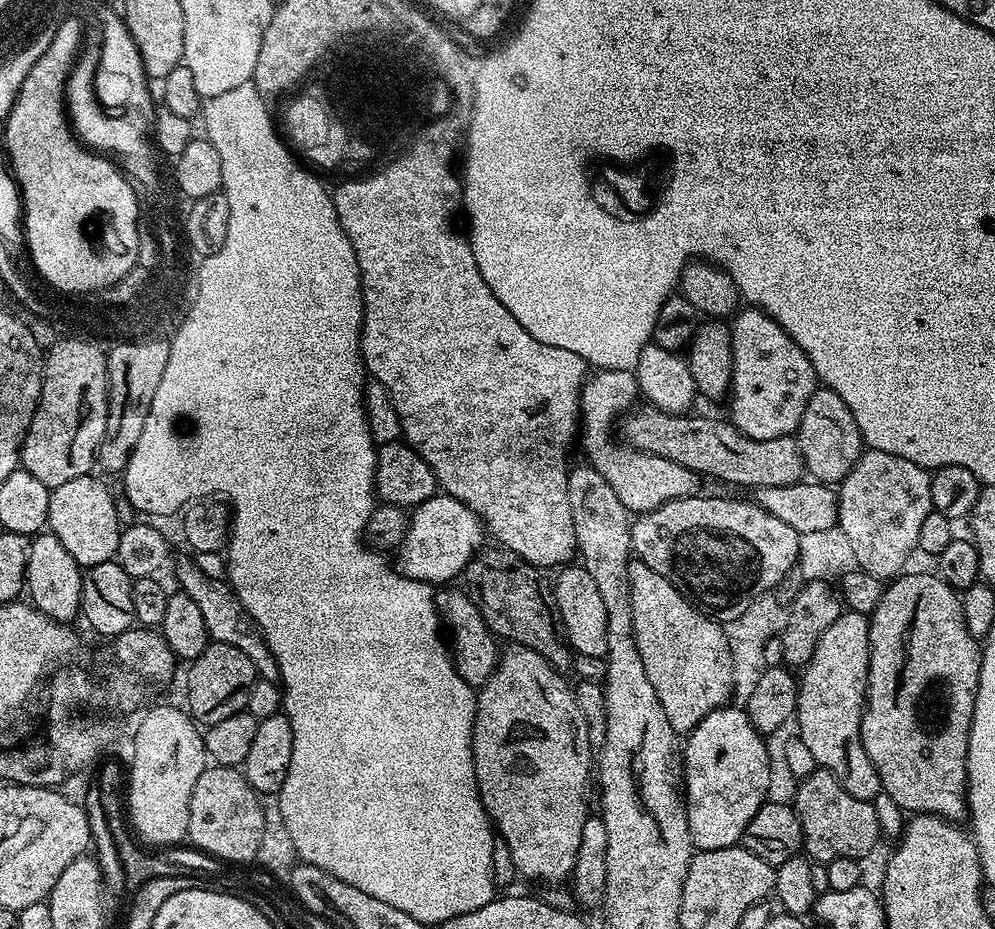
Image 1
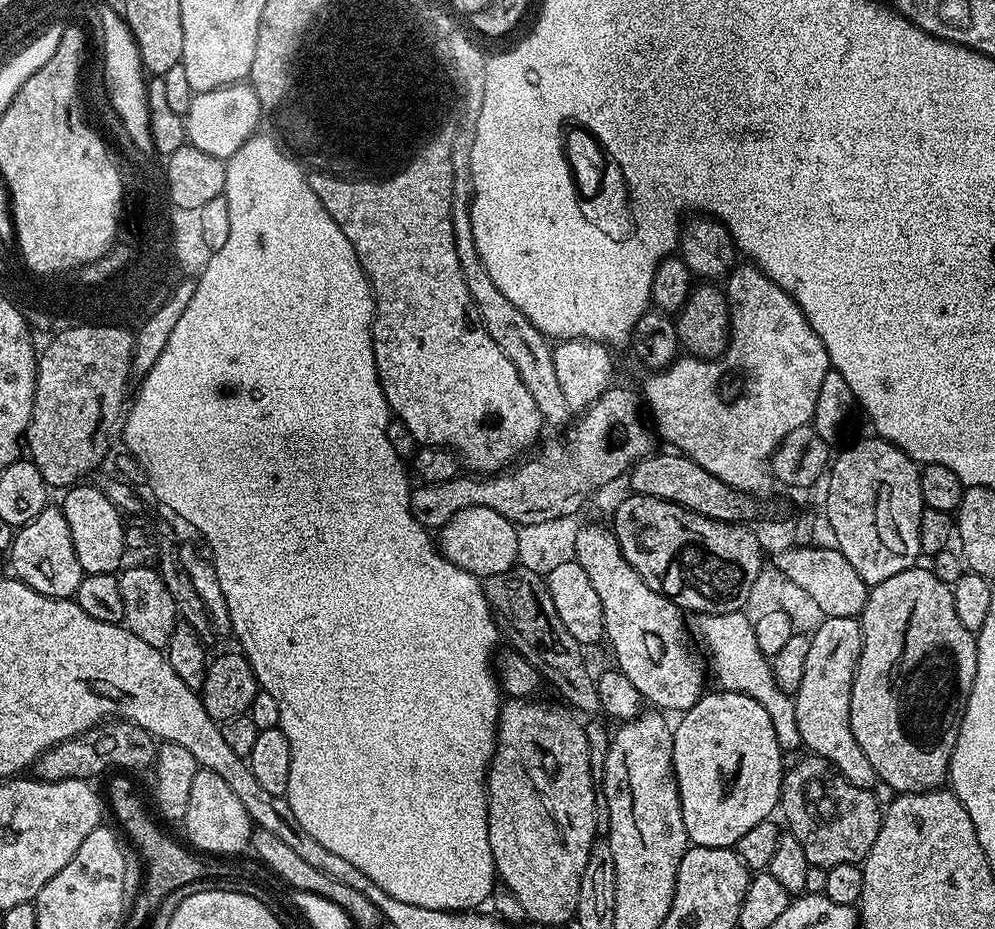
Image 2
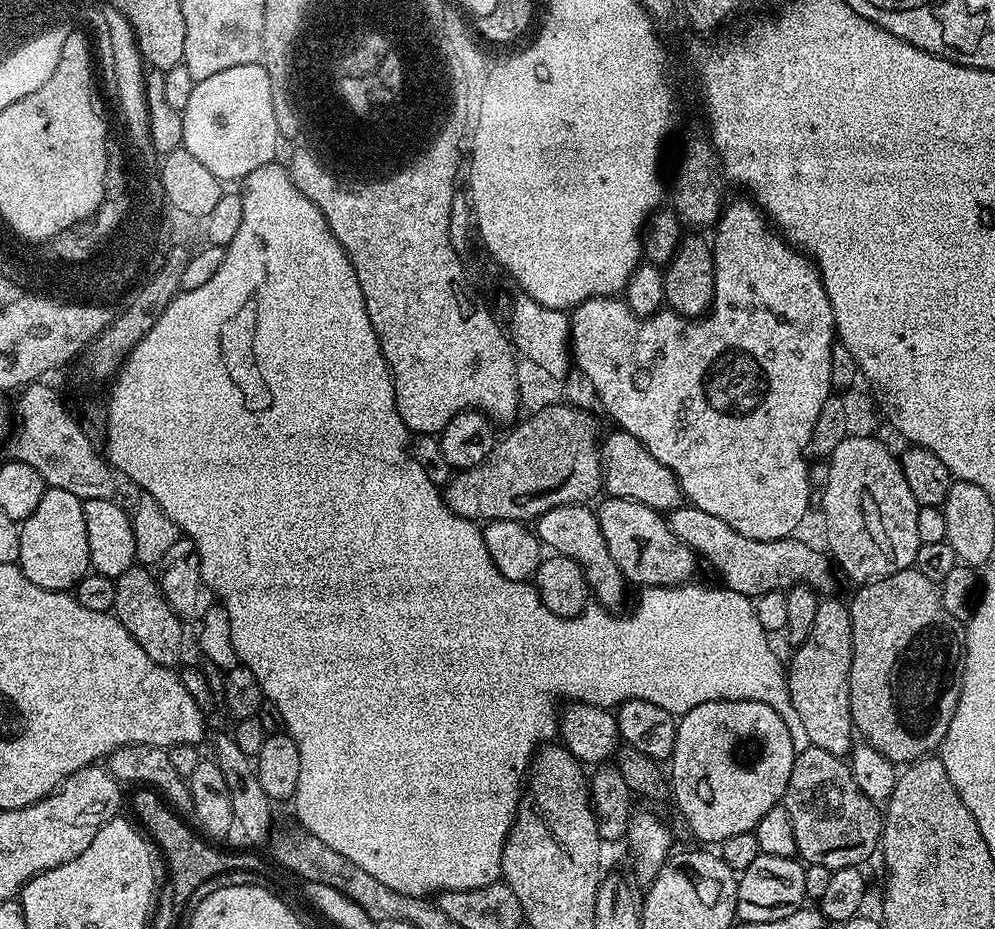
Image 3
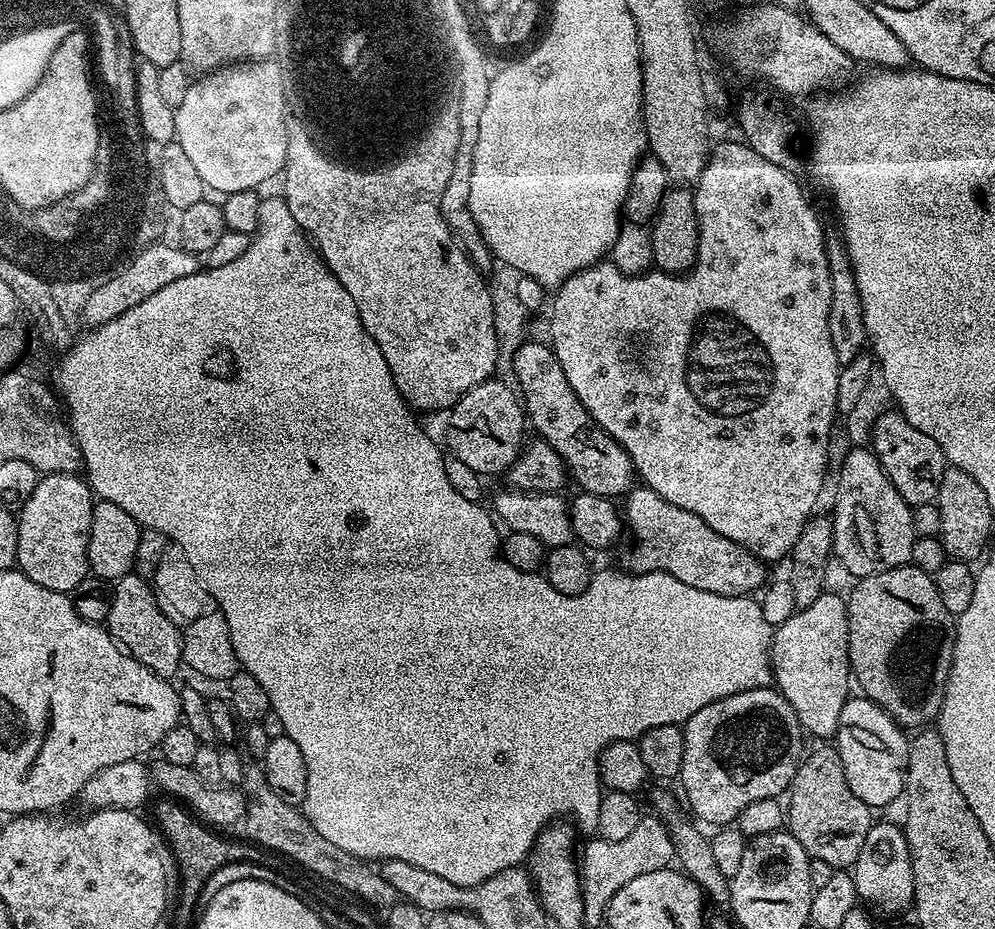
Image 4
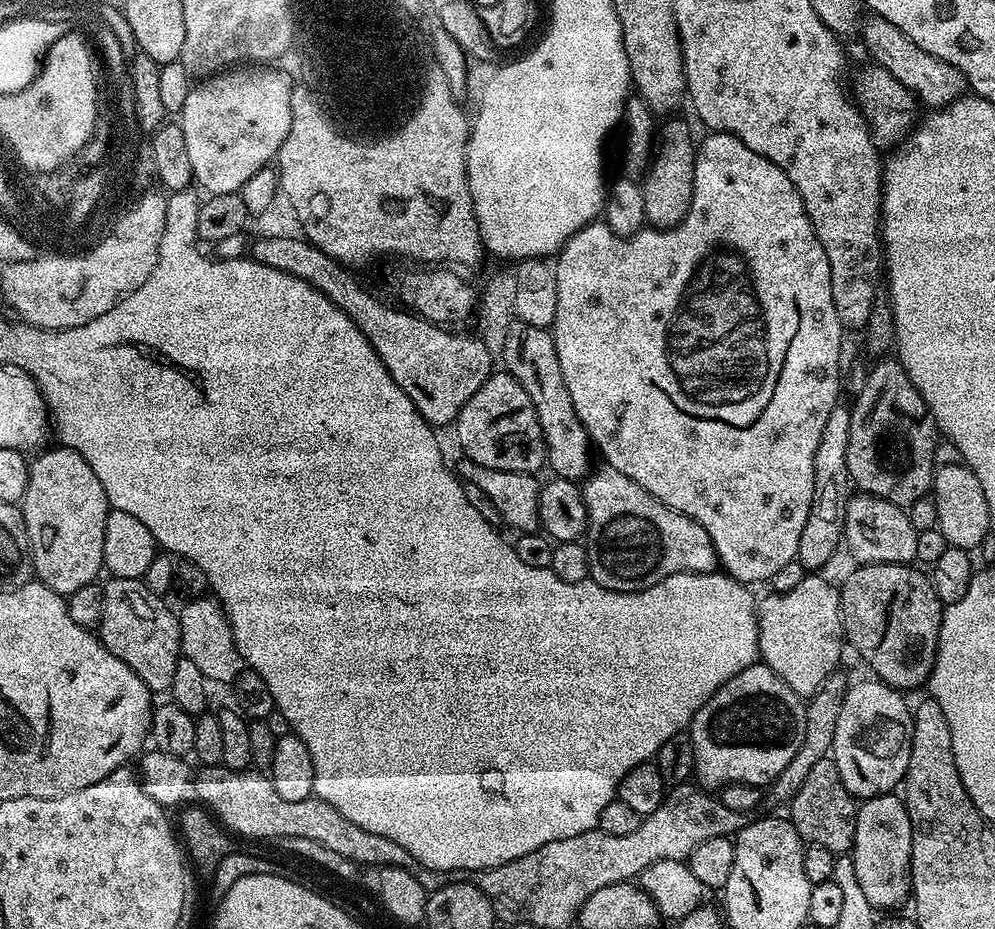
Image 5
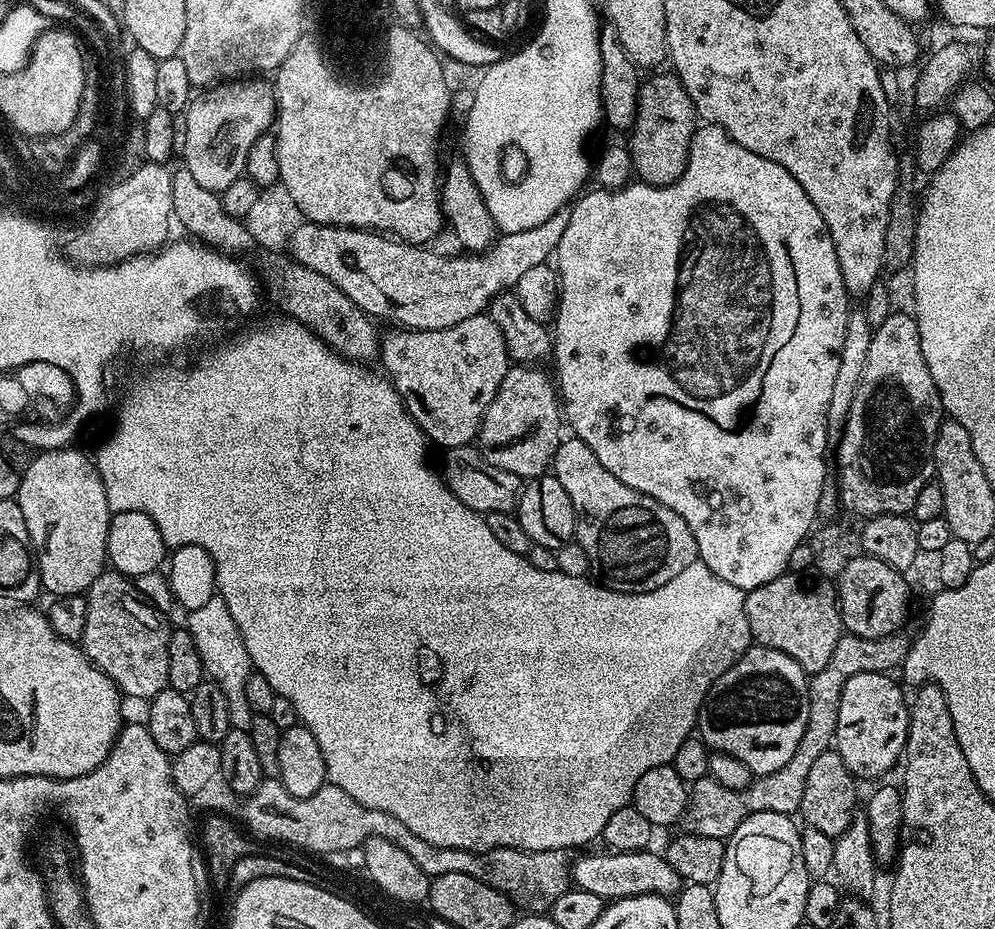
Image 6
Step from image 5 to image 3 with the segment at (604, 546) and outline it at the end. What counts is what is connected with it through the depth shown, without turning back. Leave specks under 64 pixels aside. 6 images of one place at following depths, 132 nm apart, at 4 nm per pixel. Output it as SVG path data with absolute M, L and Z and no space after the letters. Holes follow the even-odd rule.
M691 506L673 508L666 519L674 534L678 534L678 538L686 542L697 557L704 559L705 556L716 567L717 574L724 579L721 580L723 587L743 596L755 598L767 592L784 592L795 584L808 584L817 593L824 594L832 584L833 565L829 557L804 540L796 540L792 536L781 540L742 538L742 534L726 526L722 518L714 518L714 514L706 514L706 510Z

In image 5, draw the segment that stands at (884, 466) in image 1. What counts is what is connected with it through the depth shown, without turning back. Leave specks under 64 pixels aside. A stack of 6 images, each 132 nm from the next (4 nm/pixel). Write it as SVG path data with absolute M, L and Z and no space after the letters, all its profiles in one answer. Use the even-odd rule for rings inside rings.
M854 494L848 499L846 510L846 526L844 527L844 540L846 548L852 551L857 565L861 564L912 564L916 560L916 531L910 526L907 511L899 508L897 504L886 502L877 496L867 494Z

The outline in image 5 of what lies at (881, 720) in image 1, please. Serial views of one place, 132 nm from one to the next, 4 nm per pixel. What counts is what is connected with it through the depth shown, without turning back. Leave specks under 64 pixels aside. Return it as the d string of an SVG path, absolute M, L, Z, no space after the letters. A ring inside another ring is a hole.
M861 564L853 567L853 572L845 578L844 584L839 585L840 590L840 616L844 619L844 634L849 645L852 644L860 651L860 656L873 668L875 675L881 681L888 684L890 687L899 690L907 690L906 688L916 688L927 685L928 675L932 673L932 667L936 661L936 651L938 650L938 634L942 626L942 614L944 613L945 605L941 604L938 594L934 594L934 586L931 579L927 575L924 576L919 572L919 567L912 564Z

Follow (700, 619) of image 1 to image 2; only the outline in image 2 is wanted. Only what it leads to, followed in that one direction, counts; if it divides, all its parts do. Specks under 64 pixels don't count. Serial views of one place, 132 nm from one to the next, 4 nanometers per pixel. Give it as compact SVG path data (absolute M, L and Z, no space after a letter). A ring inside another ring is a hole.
M584 524L578 530L575 560L580 563L582 570L590 574L590 583L594 585L594 591L598 593L598 599L602 602L602 618L604 619L604 634L607 643L612 643L612 652L616 655L615 667L638 689L638 694L653 709L663 710L665 713L683 714L690 711L700 697L705 695L704 672L696 661L694 653L688 649L688 632L684 629L685 613L660 592L650 590L646 582L626 562L626 558L620 552L616 541L616 533L611 527L600 524Z

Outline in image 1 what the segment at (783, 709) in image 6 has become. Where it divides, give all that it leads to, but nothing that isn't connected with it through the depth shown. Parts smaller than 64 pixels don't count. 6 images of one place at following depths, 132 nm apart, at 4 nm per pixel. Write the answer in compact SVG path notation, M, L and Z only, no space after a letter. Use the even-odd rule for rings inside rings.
M732 707L706 714L695 730L687 733L688 745L682 748L688 825L692 843L701 852L733 847L768 799L770 762L765 737L752 725L743 707Z

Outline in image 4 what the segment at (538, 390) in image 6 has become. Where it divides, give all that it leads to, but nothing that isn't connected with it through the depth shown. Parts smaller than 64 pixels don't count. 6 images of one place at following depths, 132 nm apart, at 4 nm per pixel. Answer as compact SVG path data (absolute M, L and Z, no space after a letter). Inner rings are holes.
M500 378L482 382L464 393L460 401L452 405L447 416L447 451L466 462L481 478L496 476L499 472L500 475L507 473L509 466L520 456L525 443L526 413L513 385L511 388L510 385L503 384Z

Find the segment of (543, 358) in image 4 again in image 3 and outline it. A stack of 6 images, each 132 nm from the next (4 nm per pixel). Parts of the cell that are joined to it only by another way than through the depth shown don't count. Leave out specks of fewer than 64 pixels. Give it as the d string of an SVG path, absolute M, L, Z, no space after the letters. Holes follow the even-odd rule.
M612 430L608 437L603 437L600 444L600 470L602 473L602 488L608 496L626 498L634 502L642 502L654 511L667 514L673 508L681 507L682 493L678 478L634 434L623 430Z

